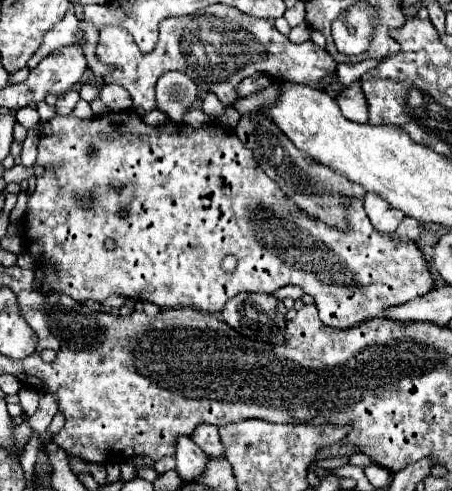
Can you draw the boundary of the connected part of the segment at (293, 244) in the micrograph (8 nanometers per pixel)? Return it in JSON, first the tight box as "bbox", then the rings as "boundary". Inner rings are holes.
{"bbox":[23,109,435,329],"boundary":[[[129,109],[129,111],[119,111],[119,113],[105,113],[101,117],[95,119],[79,119],[73,115],[67,117],[53,117],[51,119],[51,133],[43,135],[39,139],[39,155],[37,155],[37,165],[45,167],[45,173],[35,177],[37,179],[37,187],[35,191],[29,195],[27,201],[27,219],[25,219],[25,227],[23,227],[23,243],[27,247],[27,251],[31,251],[31,255],[37,259],[39,267],[45,267],[45,279],[43,279],[43,291],[67,291],[67,295],[71,295],[75,301],[103,301],[109,295],[121,295],[121,297],[129,297],[129,299],[139,299],[139,301],[151,301],[155,305],[159,305],[161,309],[171,309],[171,307],[193,307],[205,313],[219,313],[225,303],[235,297],[237,293],[267,293],[271,295],[273,291],[277,291],[279,287],[285,285],[297,285],[301,287],[307,295],[311,295],[315,299],[317,309],[321,311],[321,321],[327,327],[333,329],[351,329],[355,325],[361,325],[369,319],[385,319],[385,309],[387,307],[395,307],[395,305],[403,305],[415,297],[421,297],[425,293],[429,293],[435,287],[431,269],[427,259],[423,257],[421,249],[417,247],[415,241],[411,239],[401,239],[395,233],[379,233],[365,209],[363,209],[363,201],[351,199],[347,201],[347,217],[349,217],[349,231],[341,233],[335,231],[333,227],[327,227],[325,223],[319,223],[317,219],[311,219],[305,211],[301,211],[299,207],[295,207],[295,203],[291,203],[291,199],[287,199],[277,183],[273,183],[273,179],[269,179],[259,163],[255,161],[253,153],[249,153],[247,147],[243,147],[243,143],[239,143],[239,137],[233,133],[233,129],[225,129],[223,125],[207,125],[203,129],[193,129],[187,127],[183,123],[165,123],[161,127],[151,127],[145,125],[141,121],[141,117]],[[79,197],[93,197],[95,199],[95,207],[91,209],[83,209],[79,205]],[[121,211],[127,211],[127,217],[121,217]],[[113,239],[115,241],[115,249],[107,249],[105,241]],[[233,255],[237,259],[237,269],[235,273],[227,273],[221,267],[221,261]]]}

